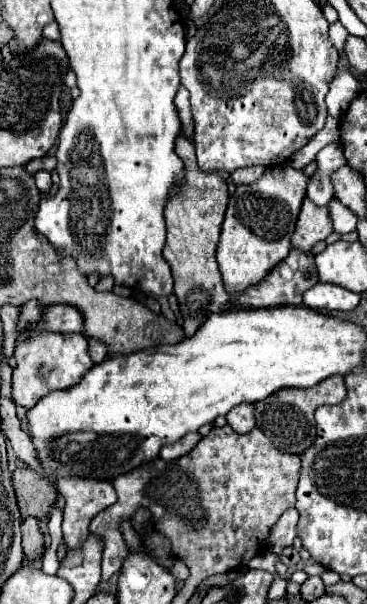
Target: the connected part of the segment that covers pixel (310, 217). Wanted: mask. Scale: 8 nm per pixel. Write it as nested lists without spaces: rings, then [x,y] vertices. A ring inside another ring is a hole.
[[[304,199],[302,211],[296,221],[296,231],[292,235],[292,247],[310,253],[314,243],[324,241],[332,231],[334,229],[328,209],[314,205],[310,199]]]

